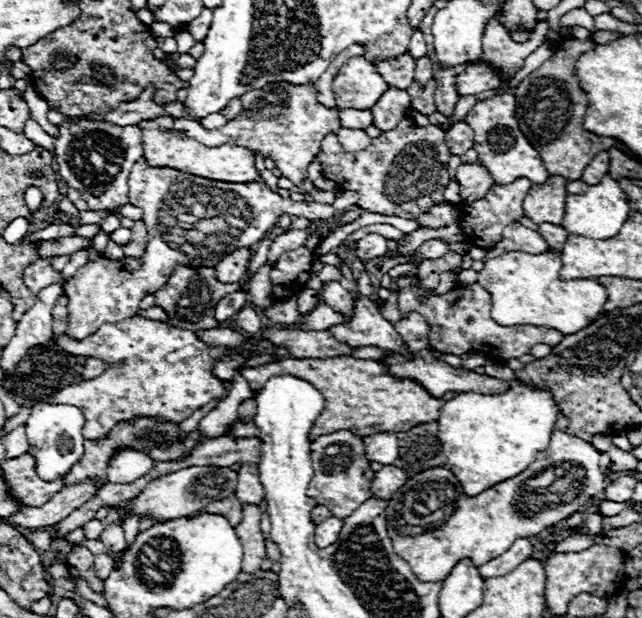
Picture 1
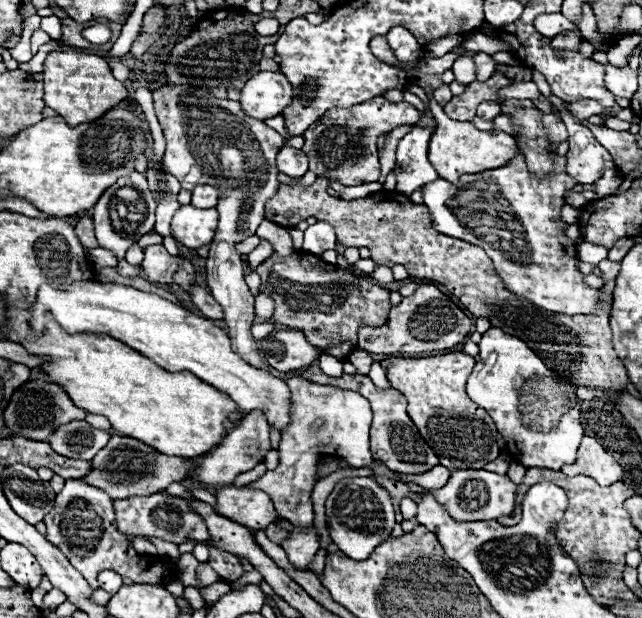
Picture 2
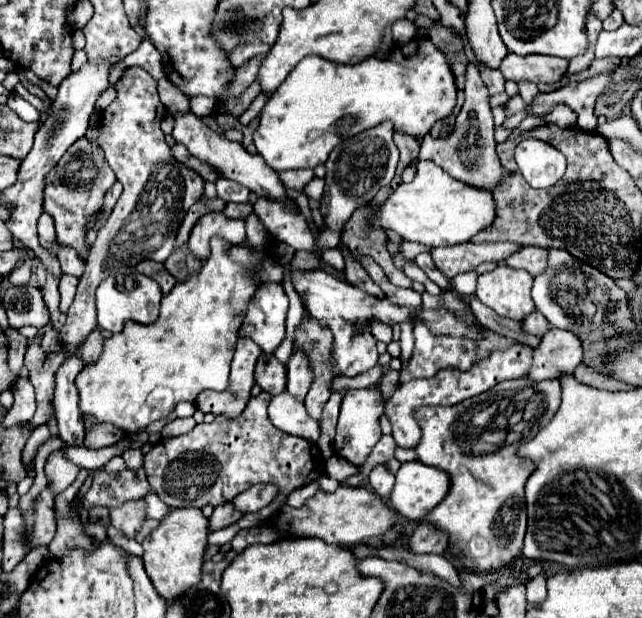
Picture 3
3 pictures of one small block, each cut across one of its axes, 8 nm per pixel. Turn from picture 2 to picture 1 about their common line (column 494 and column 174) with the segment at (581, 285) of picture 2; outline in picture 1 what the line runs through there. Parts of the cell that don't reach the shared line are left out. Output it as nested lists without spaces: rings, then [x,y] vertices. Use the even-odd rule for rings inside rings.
[[[142,156],[130,174],[130,202],[134,206],[140,206],[144,210],[144,224],[148,230],[148,244],[146,250],[140,258],[128,258],[124,256],[122,260],[108,260],[100,258],[96,262],[84,264],[72,280],[66,282],[66,296],[68,296],[68,328],[66,334],[74,340],[84,340],[86,336],[94,334],[100,324],[108,322],[122,322],[138,312],[138,304],[146,294],[158,292],[168,278],[174,272],[176,264],[184,264],[190,268],[214,268],[224,256],[238,248],[252,248],[256,246],[270,228],[276,226],[278,218],[282,214],[294,214],[298,218],[308,218],[308,220],[322,220],[326,224],[336,222],[338,214],[330,204],[318,204],[318,202],[292,202],[280,198],[276,192],[272,192],[264,182],[256,184],[220,184],[218,180],[204,180],[200,176],[192,176],[186,172],[178,172],[174,168],[152,168],[148,166],[146,158]]]

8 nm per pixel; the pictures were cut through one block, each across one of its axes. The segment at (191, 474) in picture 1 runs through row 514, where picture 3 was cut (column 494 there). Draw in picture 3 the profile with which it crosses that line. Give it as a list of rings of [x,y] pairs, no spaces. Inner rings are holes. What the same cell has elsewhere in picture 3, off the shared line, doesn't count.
[[[470,64],[466,70],[464,94],[466,94],[466,100],[464,100],[460,114],[456,116],[456,128],[452,136],[446,140],[440,140],[440,138],[432,138],[430,134],[426,134],[422,140],[418,158],[436,162],[446,172],[450,172],[450,176],[454,176],[456,180],[462,180],[466,184],[492,192],[498,186],[500,178],[508,172],[500,166],[500,160],[494,150],[496,140],[494,140],[494,120],[492,120],[492,110],[490,110],[490,94],[486,92],[486,84],[482,84],[482,78],[478,70],[474,68],[474,64]]]

